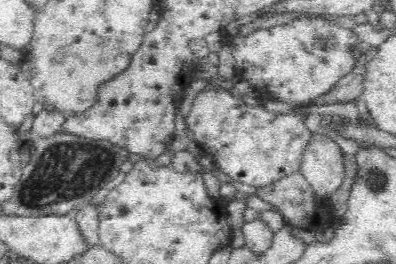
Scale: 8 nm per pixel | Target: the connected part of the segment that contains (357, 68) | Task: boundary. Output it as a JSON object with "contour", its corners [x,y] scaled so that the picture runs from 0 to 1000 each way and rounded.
{"contour":[[[932,201],[919,208],[902,205],[886,220],[886,254],[871,280],[856,288],[848,314],[823,348],[795,367],[785,394],[801,379],[801,394],[826,394],[828,386],[871,386],[871,379],[896,379],[914,356],[914,303],[922,280],[924,235]]]}

